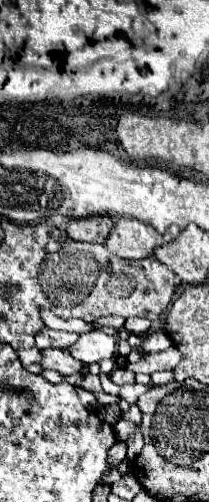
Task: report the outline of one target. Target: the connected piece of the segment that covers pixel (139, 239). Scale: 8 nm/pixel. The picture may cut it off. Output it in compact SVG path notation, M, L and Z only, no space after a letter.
M117 218L113 234L107 238L105 248L125 260L143 260L149 258L159 244L175 240L179 232L179 226L171 226L165 234L159 234L153 226L135 218Z

